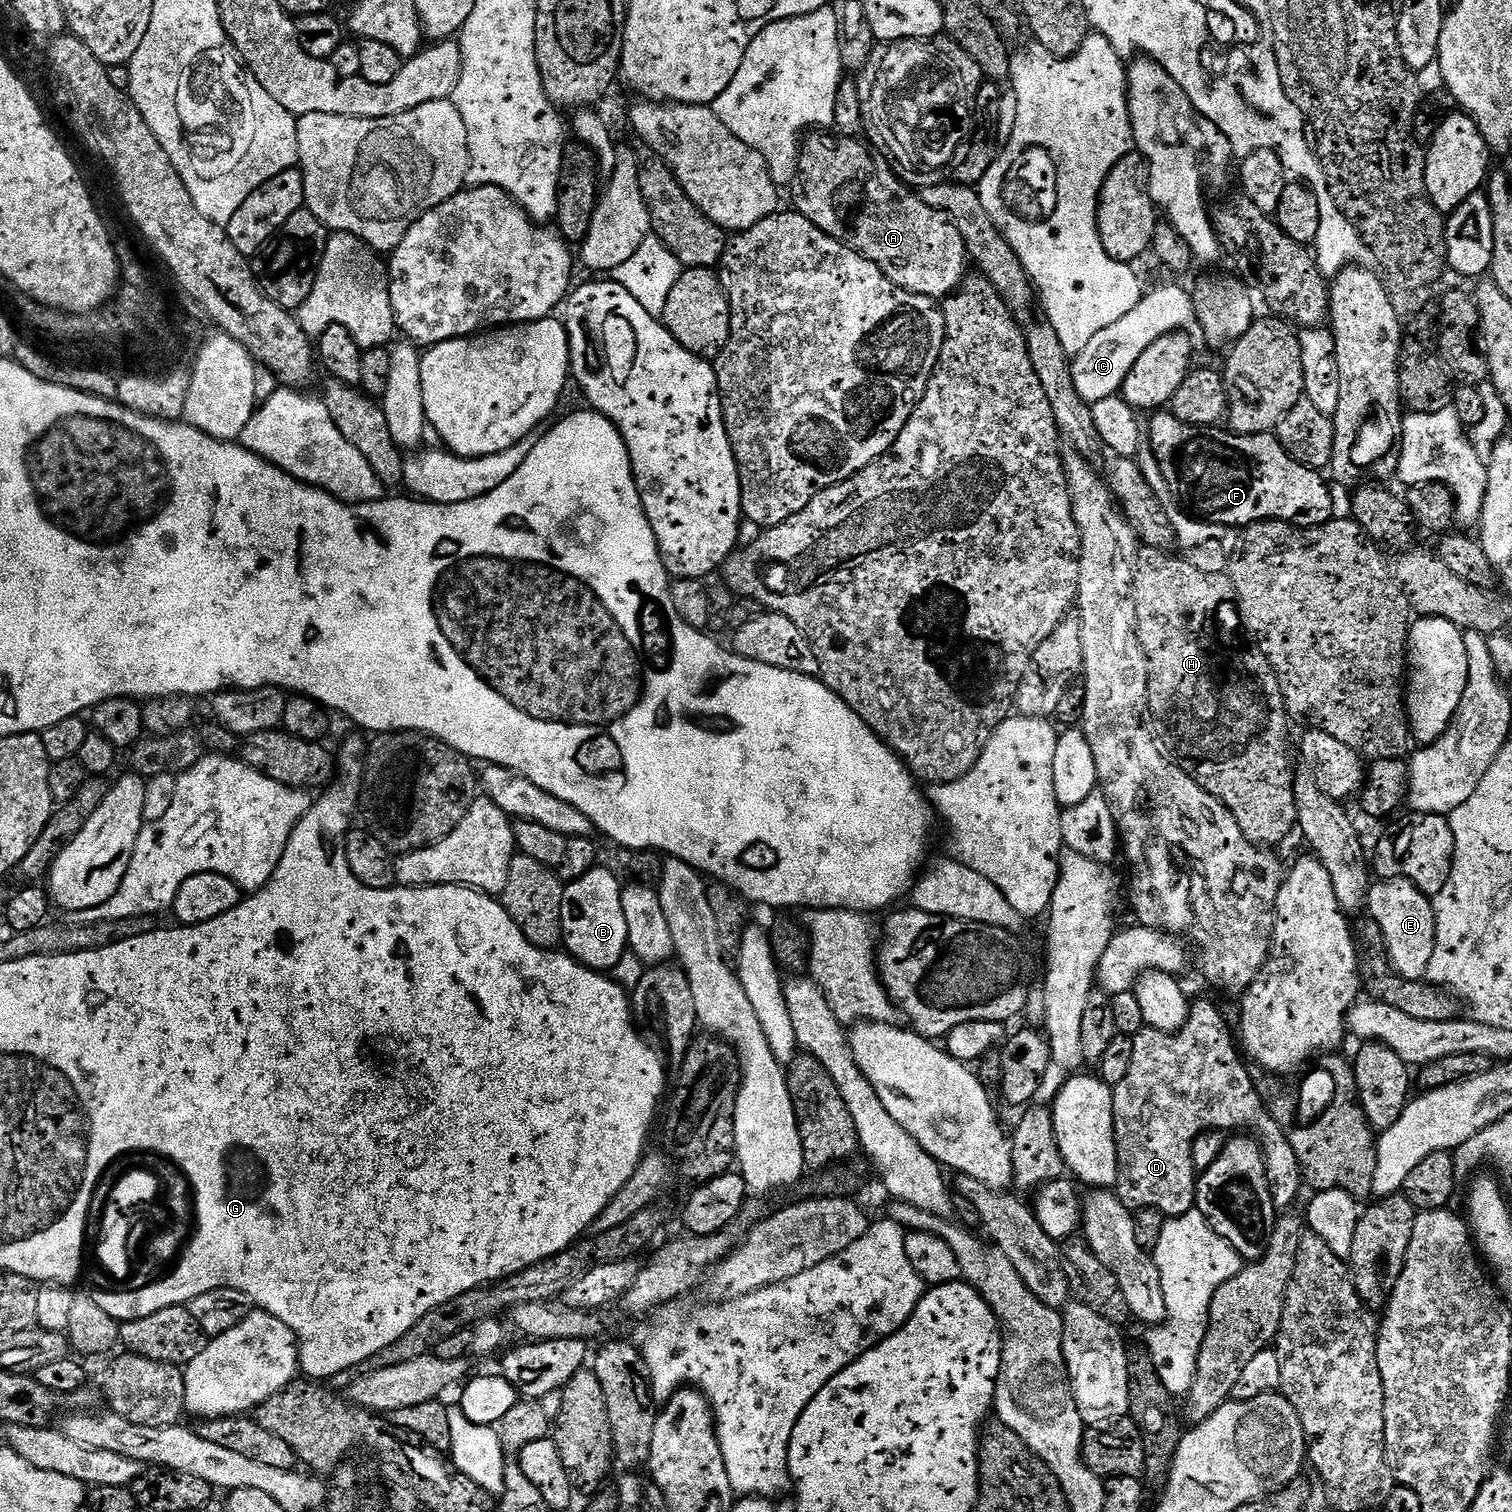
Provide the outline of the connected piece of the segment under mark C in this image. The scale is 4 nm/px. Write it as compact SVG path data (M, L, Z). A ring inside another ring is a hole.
M1164 284L1152 293L1141 295L1138 306L1126 314L1126 318L1118 318L1114 326L1106 326L1099 334L1094 334L1086 346L1072 360L1072 377L1078 389L1078 398L1094 405L1102 399L1110 398L1119 393L1120 387L1126 382L1126 374L1134 370L1134 362L1146 354L1146 349L1154 346L1158 338L1171 332L1187 329L1188 323L1194 320L1191 295L1183 292L1176 284Z

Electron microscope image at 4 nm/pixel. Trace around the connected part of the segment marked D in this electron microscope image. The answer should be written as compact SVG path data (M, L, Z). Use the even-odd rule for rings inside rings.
M1200 1000L1191 1005L1188 1009L1188 1017L1182 1027L1177 1032L1159 1032L1153 1028L1145 1026L1137 1036L1132 1037L1134 1054L1130 1058L1130 1068L1126 1070L1126 1078L1118 1082L1112 1089L1114 1098L1114 1134L1116 1135L1116 1153L1118 1154L1118 1166L1120 1167L1120 1176L1116 1179L1115 1193L1120 1197L1123 1204L1128 1205L1129 1209L1139 1210L1142 1208L1156 1208L1165 1218L1181 1216L1187 1212L1193 1211L1196 1202L1196 1182L1192 1166L1192 1143L1198 1134L1211 1132L1213 1130L1247 1130L1258 1141L1260 1153L1264 1155L1264 1169L1266 1170L1266 1179L1268 1180L1268 1189L1270 1198L1274 1202L1277 1210L1288 1210L1292 1203L1300 1196L1302 1189L1302 1177L1300 1174L1300 1163L1298 1154L1294 1154L1294 1146L1290 1146L1287 1131L1282 1127L1279 1120L1268 1111L1266 1101L1256 1092L1256 1085L1252 1082L1252 1074L1249 1065L1244 1065L1245 1059L1238 1049L1237 1043L1232 1042L1232 1036L1228 1033L1228 1026L1224 1022L1224 1016L1208 1000Z

